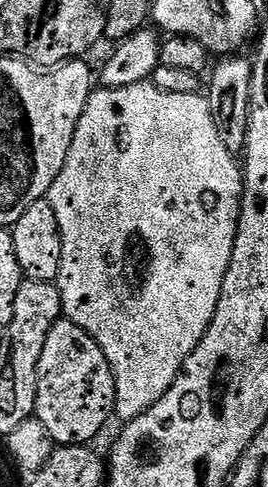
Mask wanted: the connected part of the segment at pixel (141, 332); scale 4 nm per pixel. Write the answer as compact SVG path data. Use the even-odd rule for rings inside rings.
M154 82L124 85L118 88L105 86L91 91L84 106L84 114L76 126L72 146L56 182L52 182L48 199L60 226L62 239L62 257L56 281L62 295L62 310L65 319L80 326L93 340L110 363L110 369L116 382L116 416L122 422L135 420L148 411L158 399L170 389L174 379L182 371L182 366L192 350L201 342L220 302L222 283L232 263L234 239L238 233L238 213L242 210L242 189L244 172L236 161L235 153L220 142L216 134L216 122L210 112L210 102L205 95L197 96L194 92L165 92L157 88Z

